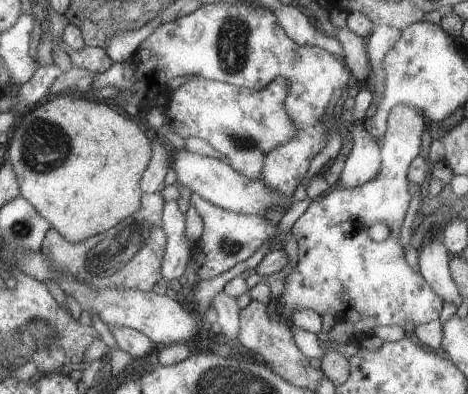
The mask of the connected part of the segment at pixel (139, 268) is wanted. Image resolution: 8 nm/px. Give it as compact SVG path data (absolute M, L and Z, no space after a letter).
M160 192L143 194L142 207L124 222L118 226L112 227L111 230L102 234L88 238L84 242L72 243L67 240L57 229L50 228L41 245L41 252L44 252L61 272L70 272L79 280L84 280L89 286L98 288L120 288L120 289L137 289L150 291L154 283L160 281L163 273L160 273L160 267L163 267L165 255L164 245L166 245L166 235L160 231L160 213L162 213L164 199Z

